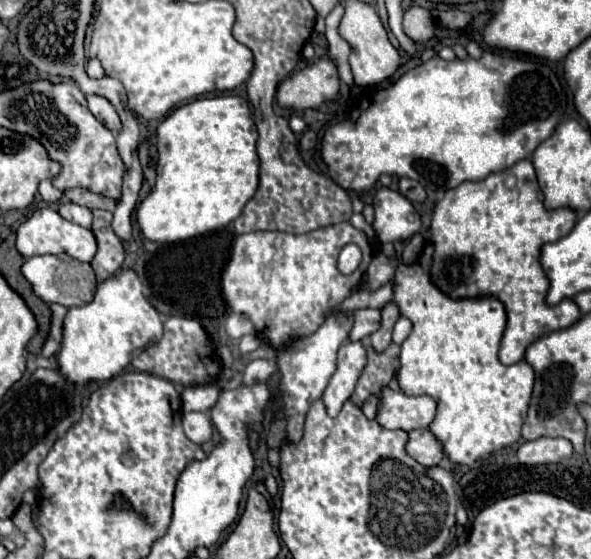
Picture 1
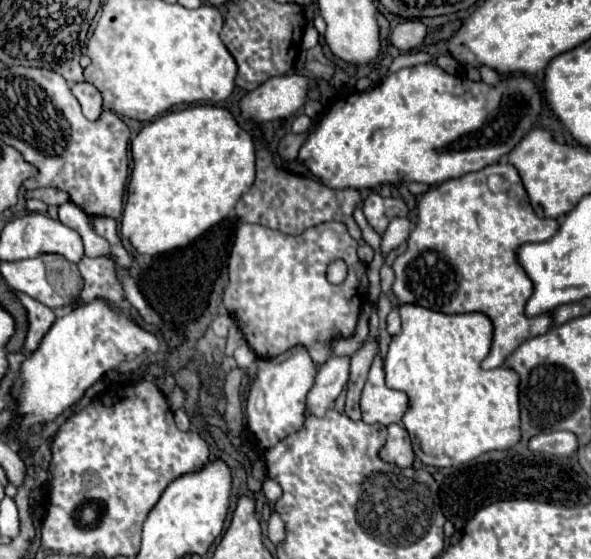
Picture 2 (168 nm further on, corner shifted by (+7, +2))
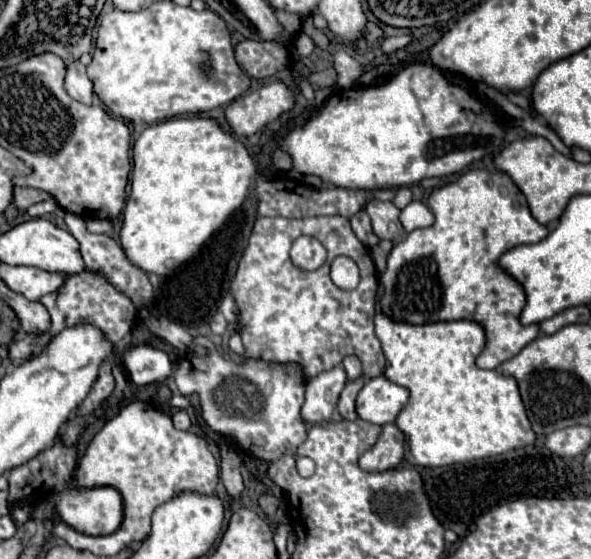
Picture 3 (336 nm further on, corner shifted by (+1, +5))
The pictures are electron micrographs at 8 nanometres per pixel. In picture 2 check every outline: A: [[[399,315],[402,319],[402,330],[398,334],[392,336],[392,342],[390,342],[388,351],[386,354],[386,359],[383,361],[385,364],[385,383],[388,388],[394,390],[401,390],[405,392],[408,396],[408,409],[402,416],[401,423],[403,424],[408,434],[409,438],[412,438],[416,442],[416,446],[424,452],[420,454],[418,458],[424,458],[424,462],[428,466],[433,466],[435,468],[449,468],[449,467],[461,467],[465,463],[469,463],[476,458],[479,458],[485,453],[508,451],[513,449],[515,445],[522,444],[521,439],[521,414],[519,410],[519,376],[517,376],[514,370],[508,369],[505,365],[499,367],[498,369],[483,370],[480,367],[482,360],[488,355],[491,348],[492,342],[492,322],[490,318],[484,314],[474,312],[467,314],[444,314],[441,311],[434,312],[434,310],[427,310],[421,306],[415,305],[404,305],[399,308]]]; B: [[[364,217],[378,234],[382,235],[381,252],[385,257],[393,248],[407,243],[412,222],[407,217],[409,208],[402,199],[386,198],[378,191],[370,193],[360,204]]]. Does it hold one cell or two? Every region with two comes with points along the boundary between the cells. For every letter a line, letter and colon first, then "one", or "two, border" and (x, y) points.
A: one
B: two, border (406, 217), (395, 216), (390, 221), (383, 235)

